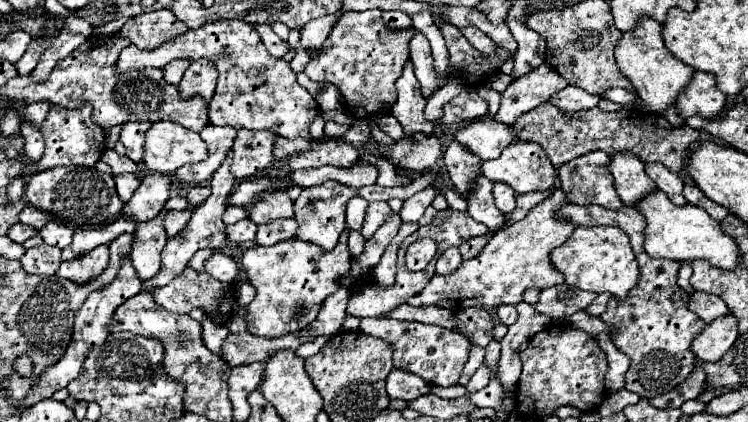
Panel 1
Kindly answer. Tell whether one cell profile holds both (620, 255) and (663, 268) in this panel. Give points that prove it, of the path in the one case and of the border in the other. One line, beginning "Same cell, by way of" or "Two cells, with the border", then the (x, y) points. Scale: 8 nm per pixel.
Two cells, with the border (614, 298), (626, 299), (629, 291), (637, 284), (639, 268), (636, 255)

